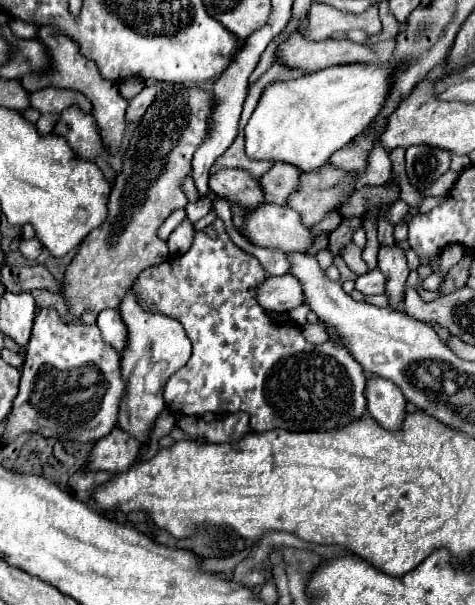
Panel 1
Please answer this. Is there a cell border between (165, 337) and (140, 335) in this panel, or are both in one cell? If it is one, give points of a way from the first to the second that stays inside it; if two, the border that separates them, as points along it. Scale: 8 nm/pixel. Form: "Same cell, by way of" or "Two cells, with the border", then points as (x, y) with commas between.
Same cell, by way of (152, 334)

